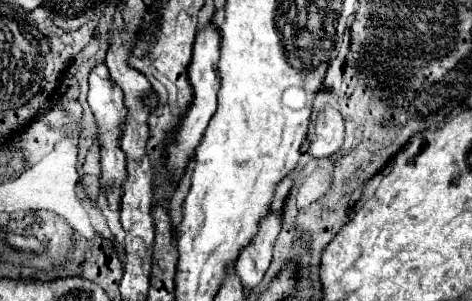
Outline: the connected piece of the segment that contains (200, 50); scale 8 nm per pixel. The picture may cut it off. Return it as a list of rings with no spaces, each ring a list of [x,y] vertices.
[[[210,21],[208,25],[204,25],[198,35],[196,35],[196,43],[194,43],[194,53],[192,53],[192,63],[188,67],[188,77],[194,89],[194,99],[190,109],[184,113],[182,123],[176,131],[176,143],[172,147],[168,147],[168,157],[166,157],[166,167],[176,175],[182,177],[186,171],[186,165],[192,161],[194,157],[194,149],[198,147],[206,125],[210,121],[210,117],[216,111],[216,93],[220,87],[220,79],[218,79],[218,71],[216,71],[216,63],[218,63],[218,47],[220,47],[220,31],[214,27],[214,23]]]

